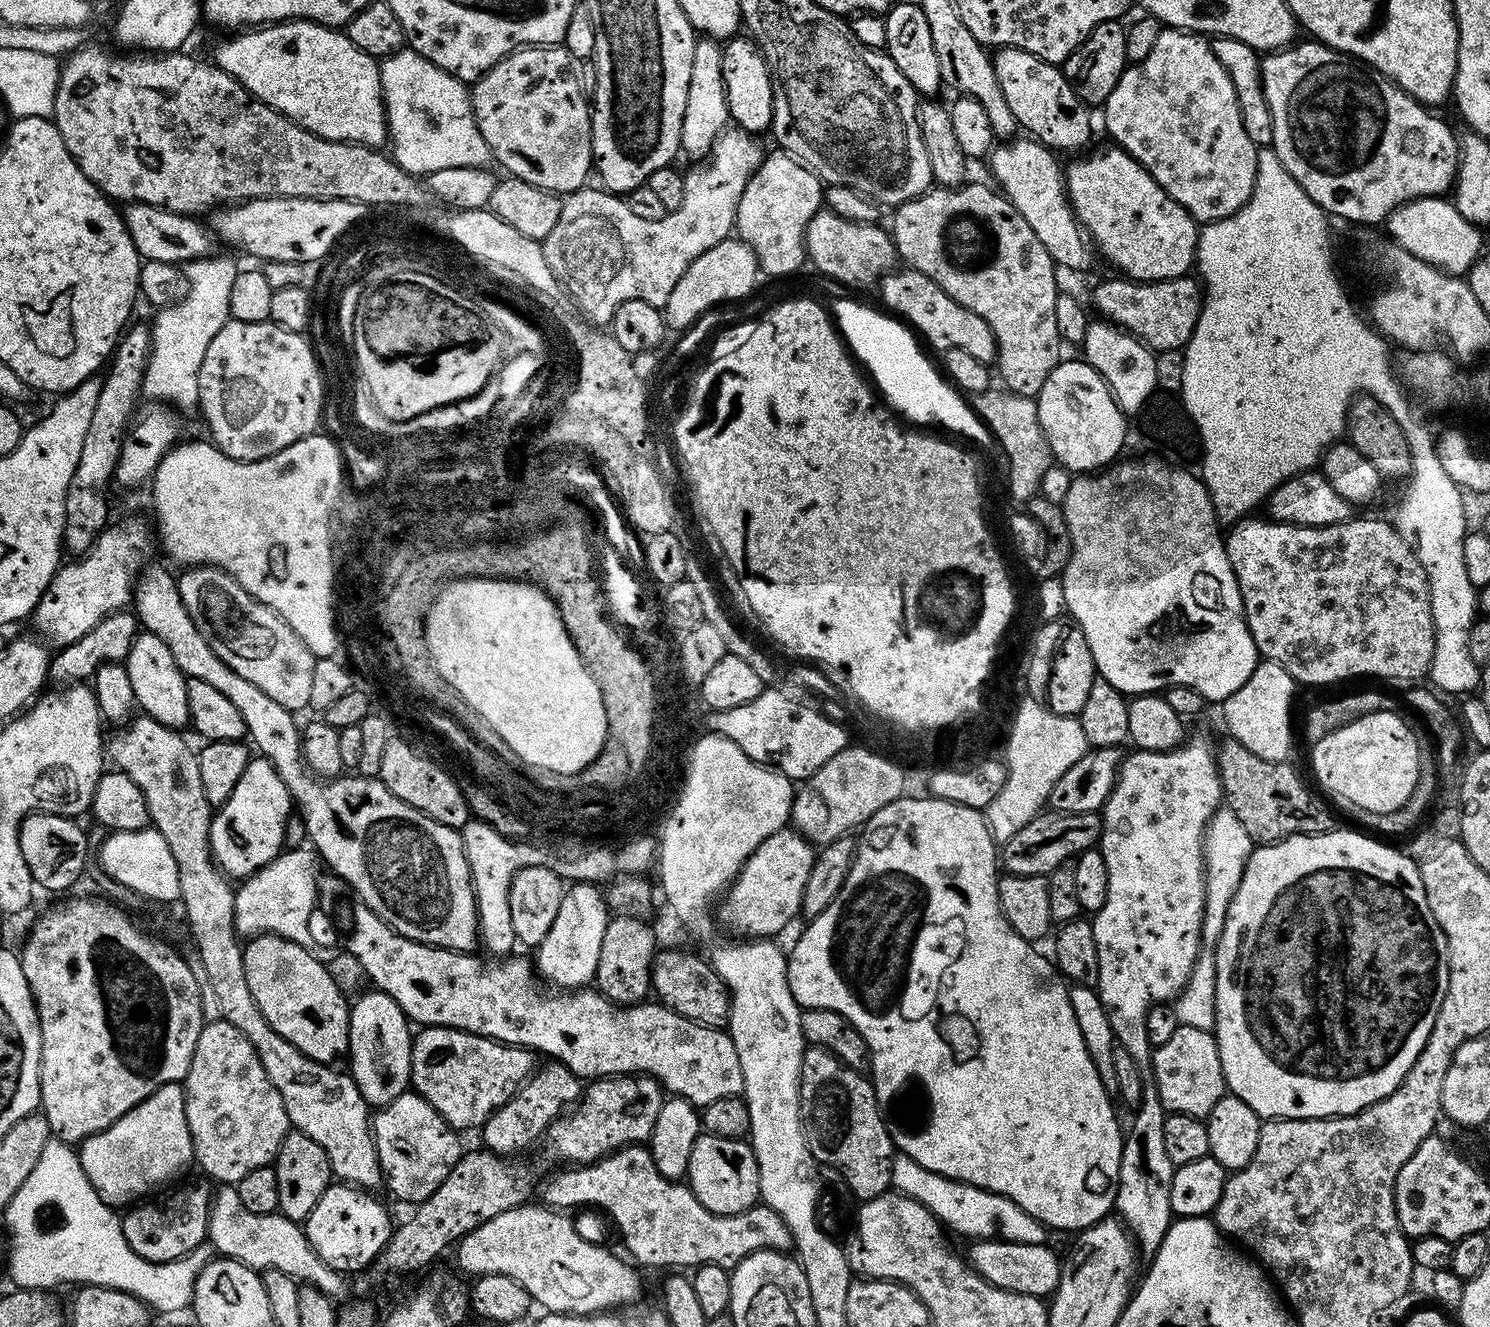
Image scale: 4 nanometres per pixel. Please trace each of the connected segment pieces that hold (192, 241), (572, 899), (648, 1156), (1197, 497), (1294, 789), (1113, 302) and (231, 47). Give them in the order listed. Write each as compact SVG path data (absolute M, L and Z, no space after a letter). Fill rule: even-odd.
M125 203L122 208L124 225L128 228L130 242L138 250L141 261L153 260L154 262L166 262L184 266L191 260L207 257L213 250L213 237L209 229L199 224L199 219L183 212L171 212L158 206L149 204Z
M576 882L565 889L562 903L558 906L558 914L554 918L554 926L550 926L550 934L542 938L542 942L534 949L534 968L541 977L549 980L549 985L560 990L580 990L591 985L598 970L598 954L602 950L602 934L606 934L606 926L610 919L610 910L603 891L592 882Z
M644 1146L619 1148L595 1164L568 1166L560 1171L564 1172L554 1173L545 1182L543 1203L557 1210L600 1207L616 1223L616 1228L624 1239L623 1251L637 1265L645 1264L648 1268L668 1267L668 1270L694 1270L700 1264L709 1264L731 1270L738 1266L738 1262L742 1262L742 1258L755 1252L787 1253L793 1247L792 1235L786 1222L782 1222L780 1215L769 1204L757 1202L752 1207L729 1216L714 1214L706 1210L702 1202L698 1202L687 1183L668 1180L658 1174L652 1154Z
M1123 460L1099 474L1077 475L1073 479L1076 481L1064 492L1062 507L1072 539L1072 553L1062 573L1067 615L1080 627L1082 634L1086 634L1097 673L1125 696L1131 698L1156 694L1171 685L1181 684L1198 690L1205 701L1223 702L1230 698L1230 694L1234 694L1234 690L1246 686L1246 678L1250 678L1250 674L1254 674L1256 669L1258 653L1254 638L1250 638L1248 623L1244 620L1242 594L1230 566L1228 551L1224 549L1225 537L1222 532L1220 536L1222 525L1216 518L1216 508L1212 504L1208 488L1199 475L1191 476L1190 473L1183 472L1180 468L1171 468L1160 460Z
M1224 740L1214 754L1222 798L1255 843L1276 843L1288 836L1316 835L1335 827L1333 818L1314 802L1291 763L1258 758L1236 740Z
M1191 275L1173 280L1137 282L1127 278L1104 280L1092 292L1092 304L1109 324L1123 328L1136 339L1148 345L1153 352L1183 349L1194 334L1194 326L1200 317L1202 285Z
M281 20L279 24L256 26L233 36L236 37L217 50L214 63L222 71L229 72L250 95L327 140L337 139L338 134L348 134L344 132L360 132L359 143L379 149L380 143L389 139L380 64L370 54L360 52L343 31L315 24L313 20Z

